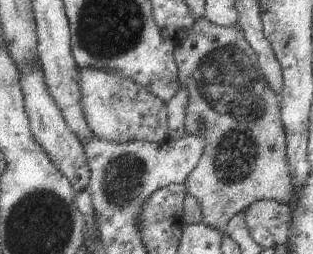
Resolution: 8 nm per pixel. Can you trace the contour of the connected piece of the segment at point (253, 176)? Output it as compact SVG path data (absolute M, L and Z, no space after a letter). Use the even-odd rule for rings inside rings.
M204 17L198 18L195 28L192 29L190 36L182 44L178 44L175 52L176 64L179 66L180 82L187 88L189 92L190 101L187 108L187 134L190 136L198 136L200 133L206 137L207 147L196 167L196 170L187 178L187 195L196 197L202 203L202 212L204 217L203 224L222 230L226 235L226 227L230 221L237 215L246 212L254 203L261 200L275 200L291 206L295 199L295 181L291 177L290 167L287 161L287 133L284 130L284 125L281 117L282 98L276 94L273 88L264 78L263 70L261 69L258 55L256 51L250 46L248 39L244 36L244 31L238 26L221 27ZM200 117L203 117L205 130L200 129Z

